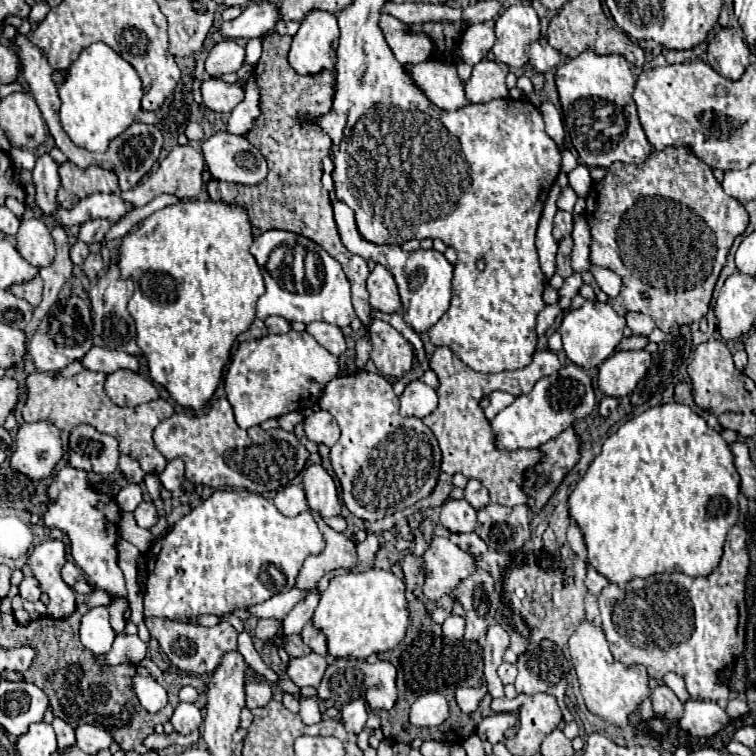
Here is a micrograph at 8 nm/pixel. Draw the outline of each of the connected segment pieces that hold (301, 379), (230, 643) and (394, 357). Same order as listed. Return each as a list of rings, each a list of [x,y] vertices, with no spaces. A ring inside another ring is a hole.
[[[290,330],[286,334],[266,334],[262,338],[242,342],[228,366],[224,390],[228,402],[232,404],[236,424],[248,430],[268,418],[278,418],[308,406],[314,408],[326,384],[338,376],[340,364],[334,354],[310,338],[308,332]]]
[[[148,618],[146,628],[160,642],[164,654],[170,658],[174,666],[178,666],[180,670],[188,674],[198,674],[198,676],[212,674],[222,654],[228,650],[236,650],[236,640],[238,640],[238,632],[228,622],[218,622],[212,628],[204,628],[204,626],[192,626],[184,622],[166,620],[166,618]]]
[[[374,320],[368,336],[372,342],[370,360],[376,364],[380,374],[400,380],[412,370],[414,348],[396,328],[392,328],[388,322]]]

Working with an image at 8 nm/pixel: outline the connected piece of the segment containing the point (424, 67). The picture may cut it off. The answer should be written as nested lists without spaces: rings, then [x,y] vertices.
[[[426,60],[418,66],[406,66],[414,84],[434,102],[440,110],[458,110],[464,108],[468,102],[464,84],[458,82],[456,66],[442,64],[438,60]]]

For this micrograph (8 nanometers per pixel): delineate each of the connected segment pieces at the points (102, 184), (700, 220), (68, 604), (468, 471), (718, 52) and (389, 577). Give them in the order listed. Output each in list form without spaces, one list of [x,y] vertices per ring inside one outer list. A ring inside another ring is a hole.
[[[74,162],[60,164],[60,190],[58,190],[58,204],[60,206],[74,206],[80,198],[94,194],[94,192],[106,192],[112,194],[118,190],[118,178],[114,172],[104,170],[100,166],[88,166],[78,168]]]
[[[668,146],[668,148],[660,150],[660,152],[654,150],[654,152],[652,152],[652,154],[650,154],[642,164],[622,164],[622,162],[614,162],[614,166],[608,168],[608,176],[606,176],[600,184],[594,184],[594,186],[592,186],[590,196],[586,198],[586,202],[588,202],[588,206],[586,206],[584,216],[586,216],[588,224],[590,224],[590,234],[592,234],[592,244],[590,244],[590,262],[596,264],[596,266],[610,268],[610,270],[614,270],[614,272],[622,278],[622,290],[620,290],[620,296],[612,300],[612,298],[604,298],[604,292],[598,288],[598,284],[596,284],[596,280],[594,280],[592,274],[582,276],[584,284],[588,284],[588,286],[594,288],[596,298],[598,298],[600,302],[606,300],[606,302],[608,302],[608,304],[618,312],[618,314],[622,314],[622,316],[626,316],[628,312],[642,312],[642,314],[648,314],[648,316],[654,318],[656,326],[662,328],[664,332],[678,330],[678,328],[684,326],[684,324],[700,322],[700,318],[702,318],[702,316],[708,312],[708,308],[710,308],[712,290],[714,290],[714,286],[716,286],[716,280],[718,280],[718,274],[720,274],[722,266],[725,266],[726,264],[728,250],[732,248],[734,238],[740,236],[740,234],[746,230],[746,226],[748,226],[748,212],[744,210],[744,206],[742,206],[738,200],[728,198],[728,196],[724,194],[722,184],[720,184],[720,182],[714,178],[714,174],[712,174],[712,168],[710,168],[708,164],[704,164],[700,158],[696,158],[688,146],[676,146],[676,148],[674,148],[674,146]],[[644,196],[662,196],[662,198],[666,198],[666,200],[674,200],[674,202],[662,202],[662,198],[644,198]],[[642,292],[648,292],[650,298],[648,298],[648,300],[642,298]]]
[[[46,540],[34,548],[30,556],[30,568],[40,582],[42,592],[48,594],[48,616],[68,618],[76,610],[72,588],[62,580],[60,570],[66,564],[66,544],[62,540]]]
[[[436,348],[436,352],[430,356],[430,370],[436,372],[440,386],[438,392],[438,408],[428,414],[422,422],[432,430],[436,436],[440,450],[442,450],[442,466],[440,470],[446,474],[464,474],[466,478],[478,478],[490,492],[490,500],[504,504],[504,506],[516,506],[526,504],[528,496],[524,492],[524,480],[534,470],[538,462],[544,460],[544,452],[539,448],[531,450],[500,450],[496,446],[496,436],[492,430],[490,420],[484,414],[484,408],[480,402],[496,392],[508,392],[512,396],[528,394],[542,376],[550,376],[560,370],[560,360],[550,350],[538,350],[534,352],[534,360],[530,366],[514,372],[500,372],[500,374],[482,374],[472,368],[468,368],[460,358],[454,356],[450,348]]]
[[[722,28],[708,44],[710,66],[728,80],[742,78],[748,66],[750,50],[734,28]]]
[[[380,568],[336,576],[322,592],[312,622],[326,634],[328,654],[334,658],[364,660],[370,654],[388,652],[404,640],[410,624],[406,584],[392,570]]]

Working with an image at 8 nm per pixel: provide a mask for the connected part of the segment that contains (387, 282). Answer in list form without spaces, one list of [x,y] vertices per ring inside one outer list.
[[[376,264],[376,268],[368,276],[366,286],[368,286],[372,308],[380,312],[400,312],[402,310],[396,280],[384,266]]]

